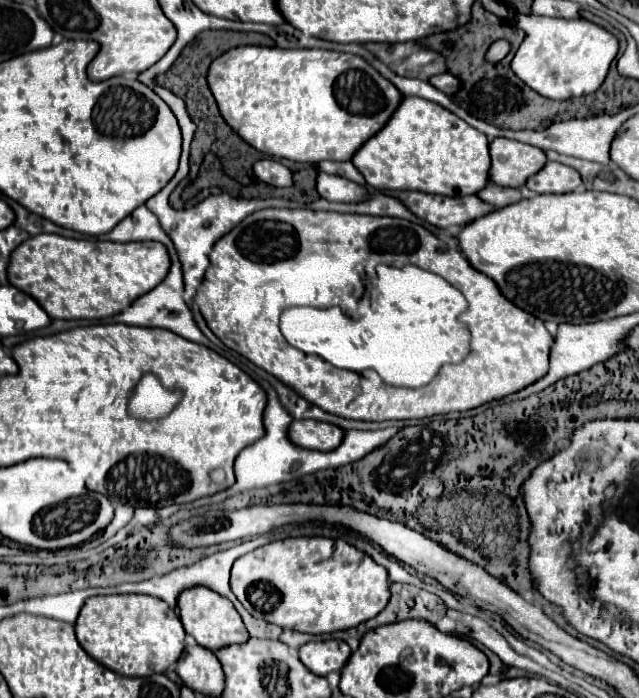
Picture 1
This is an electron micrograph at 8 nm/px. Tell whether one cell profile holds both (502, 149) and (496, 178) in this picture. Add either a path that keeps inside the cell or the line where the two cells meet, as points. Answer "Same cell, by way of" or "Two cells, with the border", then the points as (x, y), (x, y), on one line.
Same cell, by way of (515, 154)

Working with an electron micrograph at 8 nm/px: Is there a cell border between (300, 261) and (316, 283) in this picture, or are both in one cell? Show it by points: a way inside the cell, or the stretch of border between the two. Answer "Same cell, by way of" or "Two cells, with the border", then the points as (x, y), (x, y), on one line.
Same cell, by way of (312, 272)

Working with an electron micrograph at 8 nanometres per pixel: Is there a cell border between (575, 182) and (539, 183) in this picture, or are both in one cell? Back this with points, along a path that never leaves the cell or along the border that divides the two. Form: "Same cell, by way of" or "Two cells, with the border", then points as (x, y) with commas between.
Same cell, by way of (557, 180)

